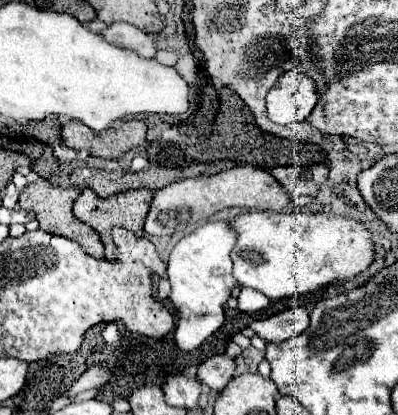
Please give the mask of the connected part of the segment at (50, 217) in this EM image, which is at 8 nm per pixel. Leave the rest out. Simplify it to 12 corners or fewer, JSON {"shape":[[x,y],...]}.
{"shape":[[39,178],[21,190],[41,230],[103,256],[97,232],[71,212],[79,188]]}

